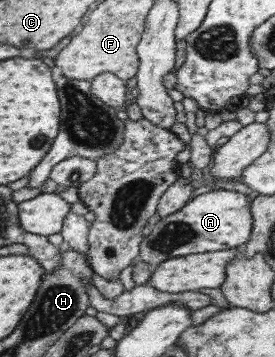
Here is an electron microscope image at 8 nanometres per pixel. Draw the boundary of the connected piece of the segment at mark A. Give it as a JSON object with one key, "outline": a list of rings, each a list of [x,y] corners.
{"outline":[[[216,189],[215,191],[203,193],[191,200],[184,208],[174,212],[170,216],[159,220],[157,224],[151,224],[145,231],[145,238],[142,244],[142,255],[139,259],[151,265],[159,265],[165,260],[189,256],[191,254],[201,254],[205,252],[221,252],[240,248],[248,242],[252,233],[253,218],[251,216],[251,206],[247,196],[241,192],[231,192],[231,190]]]}

